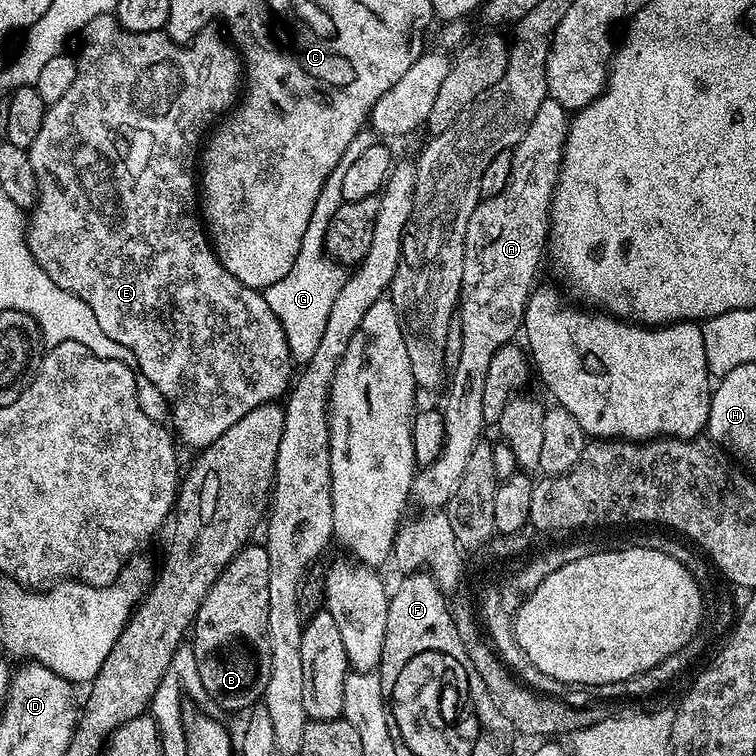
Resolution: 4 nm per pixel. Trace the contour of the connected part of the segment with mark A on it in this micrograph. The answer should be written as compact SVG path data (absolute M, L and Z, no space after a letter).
M547 99L542 102L542 106L538 106L538 114L534 114L534 122L530 122L530 130L526 130L526 134L522 138L522 142L518 142L515 148L511 149L512 165L510 166L510 182L506 182L506 188L502 190L502 194L494 194L487 198L481 199L480 204L474 210L474 214L470 214L470 222L466 226L466 242L464 243L464 261L462 262L462 286L460 287L460 302L458 305L458 315L462 322L462 355L459 359L457 369L450 372L450 379L447 381L448 401L444 404L444 420L442 419L442 443L440 453L436 455L433 464L421 467L417 471L416 476L412 479L411 499L420 503L424 510L440 510L450 502L450 498L454 494L454 490L458 490L458 482L462 482L462 474L466 470L466 458L470 458L470 454L474 450L474 446L481 443L480 436L486 428L486 421L482 418L482 393L486 387L486 370L490 370L490 358L494 358L496 351L504 344L513 343L517 339L518 333L521 331L524 322L524 311L528 305L528 298L534 291L534 283L532 279L536 276L536 271L540 268L540 259L545 259L546 243L550 238L550 213L552 210L552 195L555 194L560 182L560 163L566 155L566 145L568 143L568 126L570 123L570 113L554 99Z

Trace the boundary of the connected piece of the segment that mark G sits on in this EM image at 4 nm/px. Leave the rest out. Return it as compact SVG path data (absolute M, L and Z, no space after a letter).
M316 216L316 224L312 224L312 228L306 226L308 240L302 238L302 246L298 250L298 258L294 258L290 274L286 274L282 282L274 282L274 286L263 289L270 310L274 310L284 327L292 359L300 366L314 358L314 350L318 350L318 342L326 330L326 318L330 318L330 306L334 306L334 298L338 298L338 290L342 290L346 279L345 269L326 255L325 232L327 229L320 224L320 216Z

